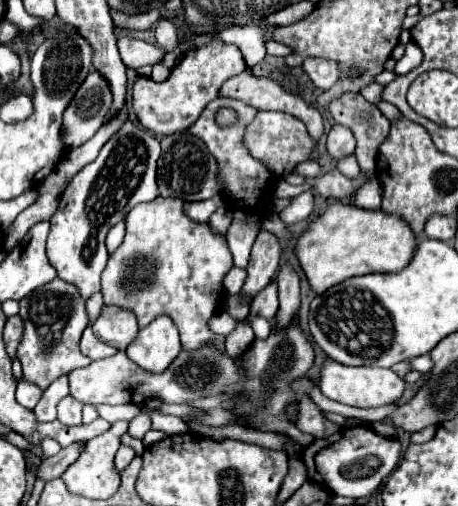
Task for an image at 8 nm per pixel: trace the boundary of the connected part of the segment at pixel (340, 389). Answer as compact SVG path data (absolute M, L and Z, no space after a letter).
M331 359L325 361L319 377L319 389L325 397L351 405L351 407L381 407L397 403L403 395L405 381L393 373L391 369L377 369L377 367L343 367L341 363L335 363Z

